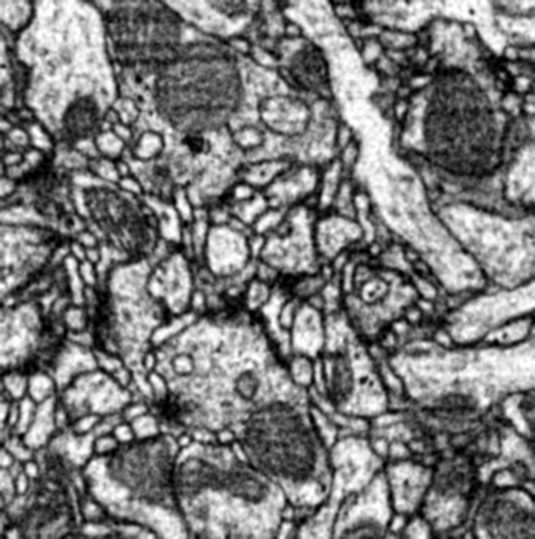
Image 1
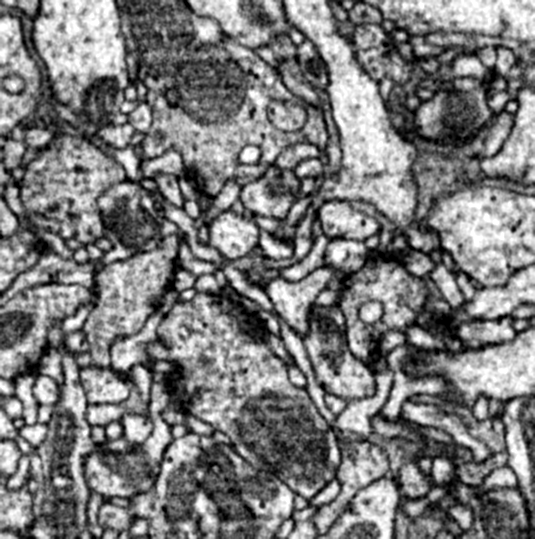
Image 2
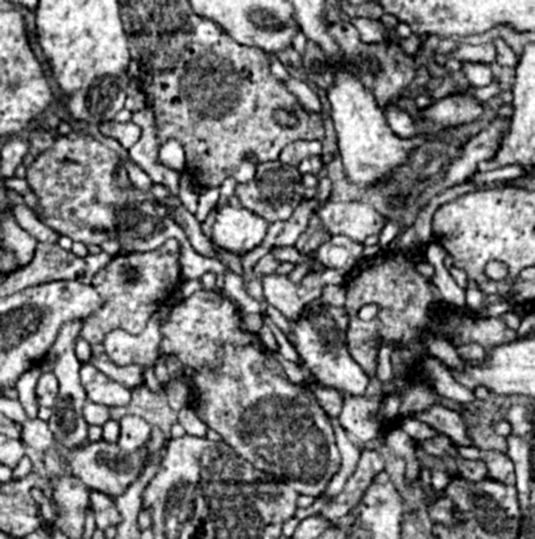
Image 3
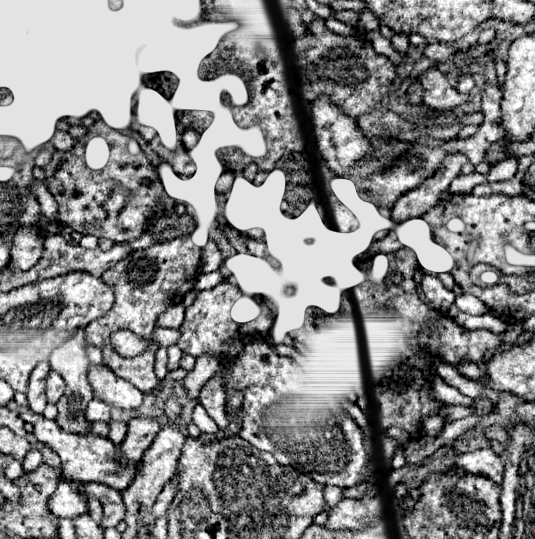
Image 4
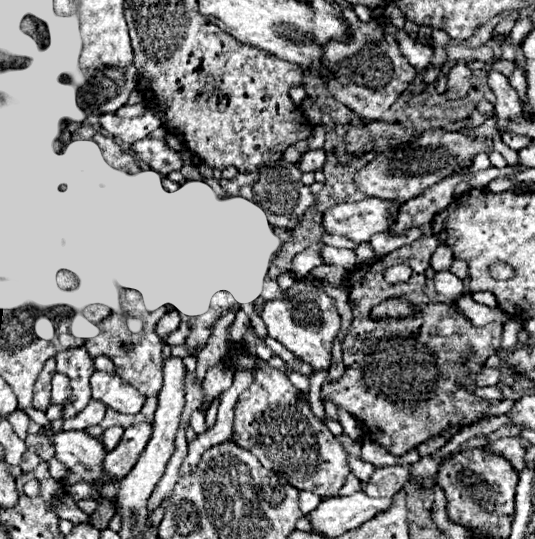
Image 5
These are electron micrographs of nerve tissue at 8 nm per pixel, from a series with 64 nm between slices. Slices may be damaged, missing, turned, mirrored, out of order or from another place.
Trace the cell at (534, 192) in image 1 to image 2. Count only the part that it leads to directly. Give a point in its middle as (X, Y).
(525, 158)

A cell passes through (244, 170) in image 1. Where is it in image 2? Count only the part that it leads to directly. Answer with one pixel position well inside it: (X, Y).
(290, 157)

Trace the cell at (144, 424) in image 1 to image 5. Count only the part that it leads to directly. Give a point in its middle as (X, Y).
(120, 462)

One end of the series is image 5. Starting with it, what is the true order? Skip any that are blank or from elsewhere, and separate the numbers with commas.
5, 4, 3, 2, 1

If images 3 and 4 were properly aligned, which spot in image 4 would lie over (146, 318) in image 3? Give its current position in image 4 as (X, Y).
(157, 315)

